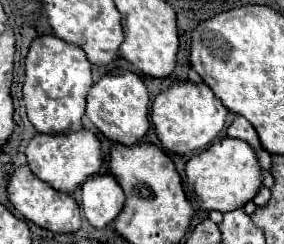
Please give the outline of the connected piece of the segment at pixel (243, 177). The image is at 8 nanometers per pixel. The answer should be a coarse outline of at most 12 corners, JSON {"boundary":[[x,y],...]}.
{"boundary":[[222,137],[186,163],[204,209],[244,207],[262,185],[252,147]]}

